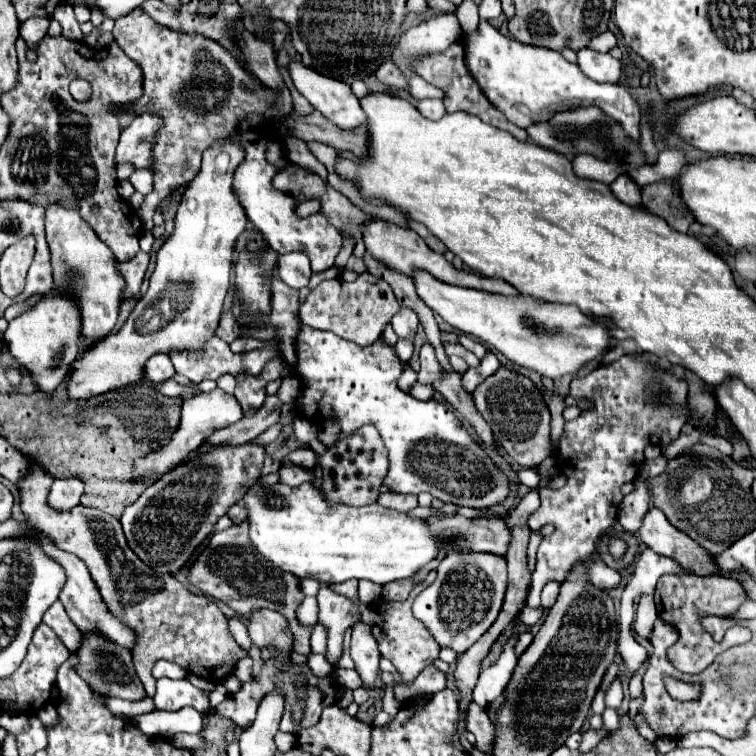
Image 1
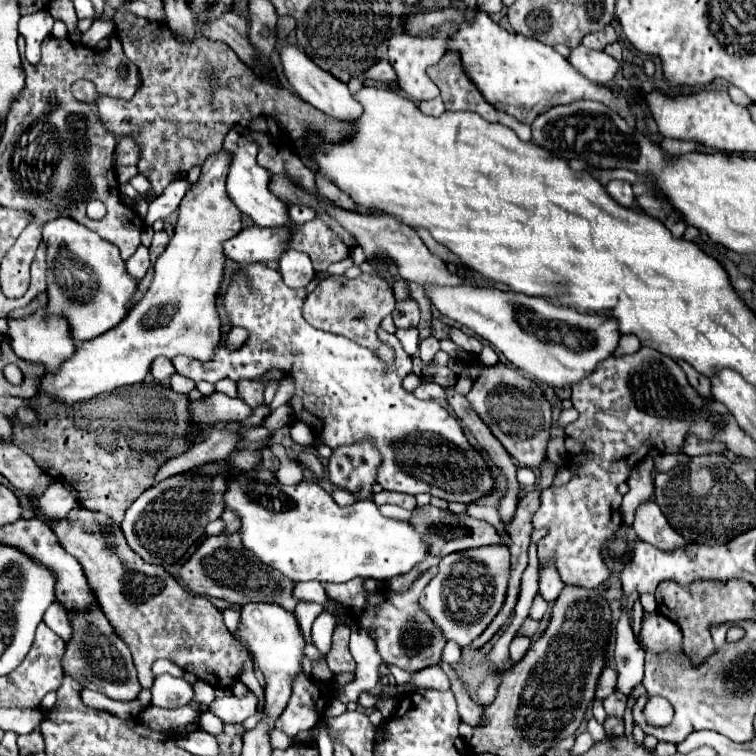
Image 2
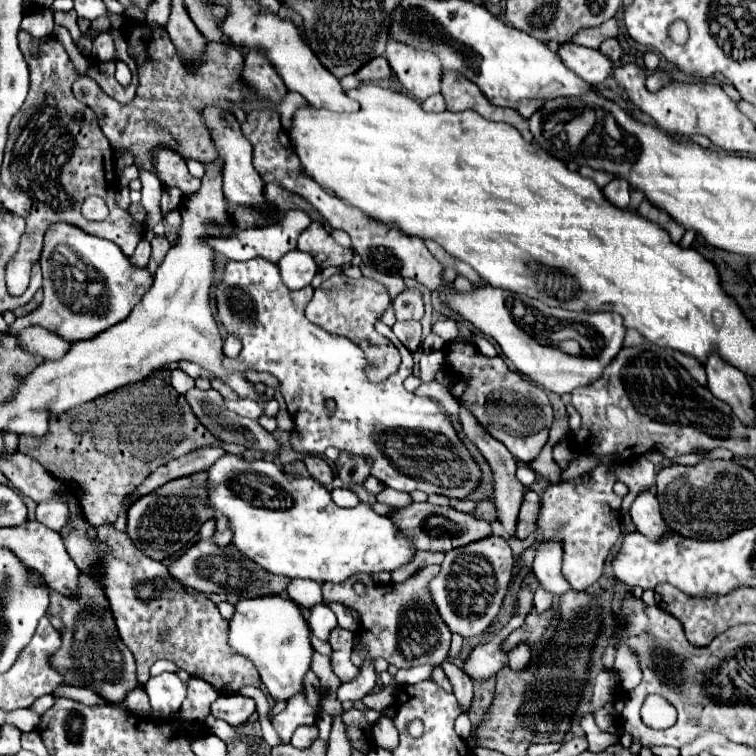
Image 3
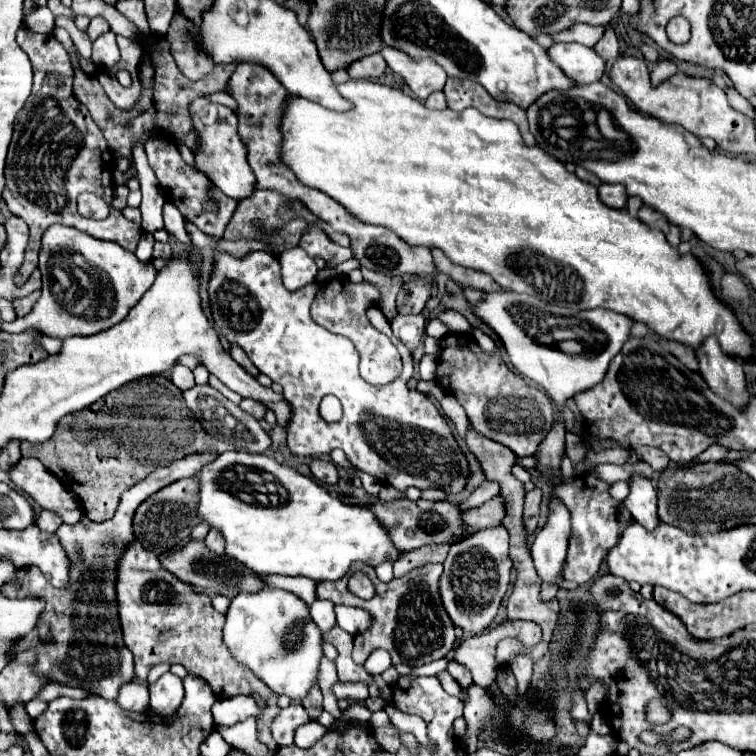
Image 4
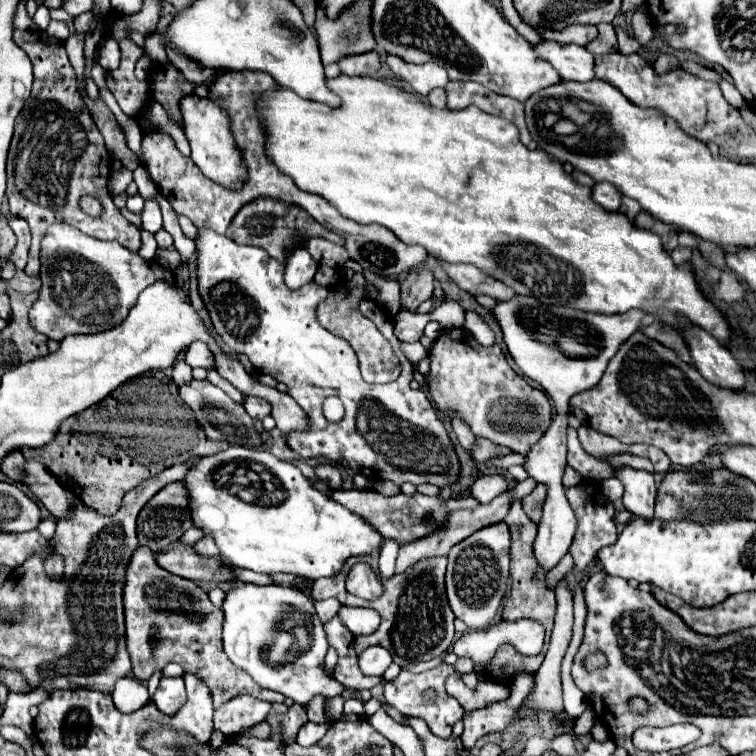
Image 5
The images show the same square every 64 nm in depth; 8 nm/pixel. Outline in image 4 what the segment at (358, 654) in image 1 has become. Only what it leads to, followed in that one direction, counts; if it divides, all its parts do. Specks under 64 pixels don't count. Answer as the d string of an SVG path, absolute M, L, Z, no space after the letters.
M358 682L358 684L336 684L334 694L337 699L356 700L364 702L368 698L368 684Z

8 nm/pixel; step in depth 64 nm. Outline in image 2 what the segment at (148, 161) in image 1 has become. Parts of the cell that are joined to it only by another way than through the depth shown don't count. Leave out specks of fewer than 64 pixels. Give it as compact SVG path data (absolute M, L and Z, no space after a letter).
M124 136L124 140L118 142L116 152L114 152L114 160L116 164L136 164L136 160L140 160L140 148L136 148L136 140L132 140L130 136Z

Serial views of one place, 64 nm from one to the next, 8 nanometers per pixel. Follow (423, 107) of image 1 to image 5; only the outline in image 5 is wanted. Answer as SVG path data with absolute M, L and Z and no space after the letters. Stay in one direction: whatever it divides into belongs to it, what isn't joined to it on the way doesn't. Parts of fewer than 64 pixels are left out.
M434 88L428 94L428 104L434 108L446 108L446 92L442 88Z

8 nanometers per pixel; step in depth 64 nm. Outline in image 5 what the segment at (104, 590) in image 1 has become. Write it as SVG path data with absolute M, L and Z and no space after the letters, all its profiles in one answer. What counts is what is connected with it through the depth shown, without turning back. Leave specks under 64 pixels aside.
M144 546L136 548L128 564L124 582L124 618L132 674L140 682L146 682L156 670L174 662L180 664L184 672L196 674L208 684L216 708L240 694L250 694L268 702L284 702L282 694L260 688L246 672L240 672L240 668L228 660L222 648L224 614L210 602L208 594L198 584L160 568L152 550Z

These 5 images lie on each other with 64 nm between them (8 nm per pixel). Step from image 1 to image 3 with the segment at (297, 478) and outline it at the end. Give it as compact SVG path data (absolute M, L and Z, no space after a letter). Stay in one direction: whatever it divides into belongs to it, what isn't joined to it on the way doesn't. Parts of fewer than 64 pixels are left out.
M192 388L190 392L186 392L186 400L188 400L188 404L192 406L194 414L198 416L198 420L200 420L214 436L218 436L222 442L236 442L236 444L246 446L248 450L262 450L262 452L272 452L272 454L278 454L278 452L280 452L280 444L272 438L272 434L270 434L268 430L264 430L264 428L258 424L258 420L242 418L242 416L236 416L234 412L224 412L220 392L216 392L216 390L204 392L204 390Z

